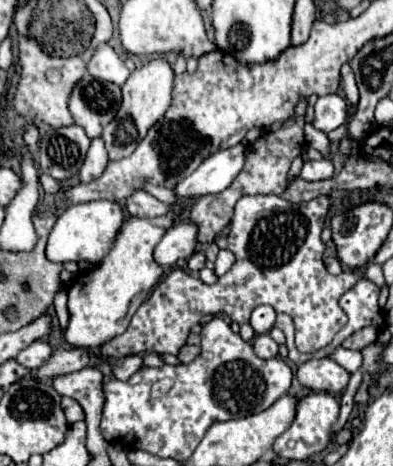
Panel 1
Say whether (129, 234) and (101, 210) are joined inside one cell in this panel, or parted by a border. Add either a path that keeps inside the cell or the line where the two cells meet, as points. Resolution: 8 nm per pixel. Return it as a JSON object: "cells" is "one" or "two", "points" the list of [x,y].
{"cells":"two","points":[[93,264],[97,265],[101,262],[109,254],[111,248],[114,248],[119,230],[121,230],[126,222],[127,216]]}

